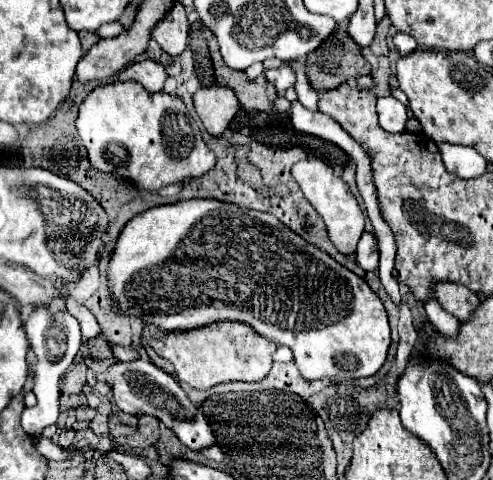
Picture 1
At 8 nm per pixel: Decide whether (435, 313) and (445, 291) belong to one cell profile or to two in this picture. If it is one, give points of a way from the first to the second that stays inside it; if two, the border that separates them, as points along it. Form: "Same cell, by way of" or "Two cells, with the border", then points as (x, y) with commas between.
Two cells, with the border (431, 298), (437, 300), (442, 305), (442, 308), (446, 310), (446, 312), (449, 312), (453, 317), (456, 317), (459, 321)

